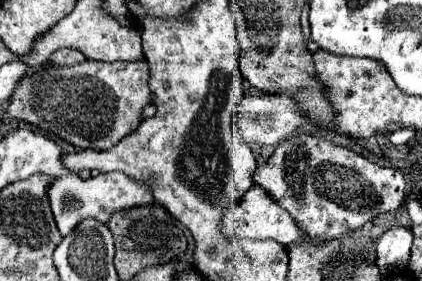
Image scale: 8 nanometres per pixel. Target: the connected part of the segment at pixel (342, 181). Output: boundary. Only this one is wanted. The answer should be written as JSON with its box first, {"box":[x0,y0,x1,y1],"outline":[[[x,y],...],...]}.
{"box":[252,132,406,242],"outline":[[[304,132],[284,140],[268,162],[256,168],[252,182],[288,210],[308,238],[320,242],[358,230],[378,214],[394,212],[404,200],[406,186],[400,170],[378,166],[344,146]]]}

